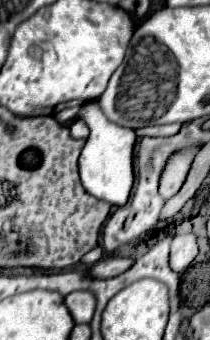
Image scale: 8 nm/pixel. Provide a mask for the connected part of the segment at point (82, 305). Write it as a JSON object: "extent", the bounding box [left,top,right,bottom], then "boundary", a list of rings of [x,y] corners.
{"extent":[65,292,95,324],"boundary":[[[71,292],[65,296],[67,310],[75,324],[89,324],[95,312],[95,298],[91,292]]]}

